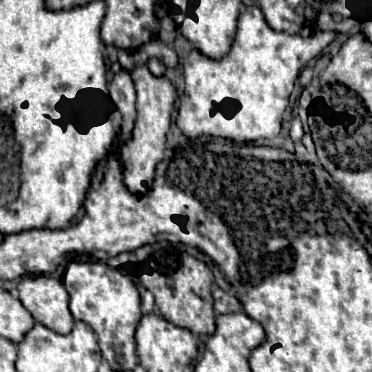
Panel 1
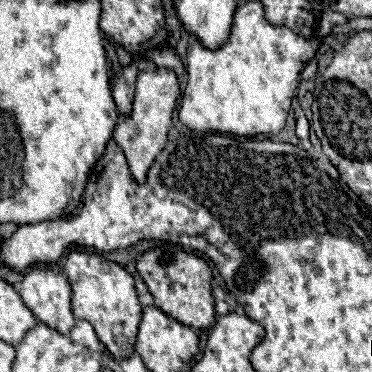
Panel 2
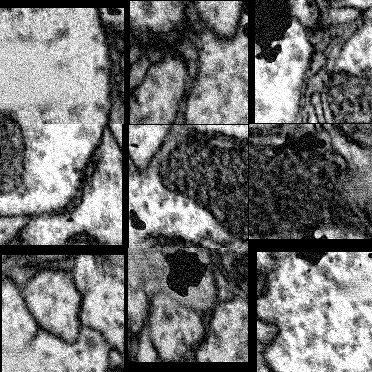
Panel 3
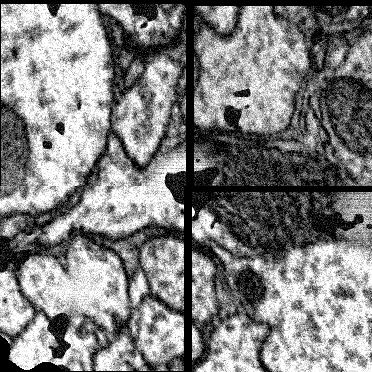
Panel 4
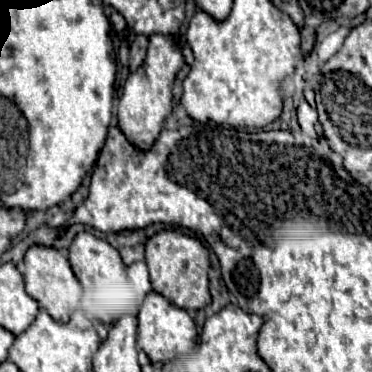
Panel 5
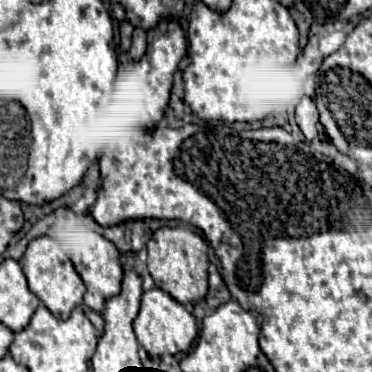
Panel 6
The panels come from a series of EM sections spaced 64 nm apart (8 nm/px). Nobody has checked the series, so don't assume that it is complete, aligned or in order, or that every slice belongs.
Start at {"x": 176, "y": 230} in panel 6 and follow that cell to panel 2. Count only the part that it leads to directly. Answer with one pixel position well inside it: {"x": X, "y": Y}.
{"x": 182, "y": 284}

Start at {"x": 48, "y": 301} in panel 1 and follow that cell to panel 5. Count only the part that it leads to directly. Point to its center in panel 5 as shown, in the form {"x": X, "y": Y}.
{"x": 48, "y": 275}

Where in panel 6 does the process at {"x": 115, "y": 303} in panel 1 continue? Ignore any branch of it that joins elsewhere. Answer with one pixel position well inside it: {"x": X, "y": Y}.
{"x": 99, "y": 262}

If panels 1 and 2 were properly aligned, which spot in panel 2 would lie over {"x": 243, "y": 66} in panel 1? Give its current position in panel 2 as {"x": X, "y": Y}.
{"x": 243, "y": 64}

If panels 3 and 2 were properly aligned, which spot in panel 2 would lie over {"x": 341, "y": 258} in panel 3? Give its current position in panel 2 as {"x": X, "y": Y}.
{"x": 324, "y": 254}

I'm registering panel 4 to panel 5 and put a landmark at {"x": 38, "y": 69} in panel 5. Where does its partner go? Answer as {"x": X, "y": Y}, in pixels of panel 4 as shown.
{"x": 38, "y": 73}

